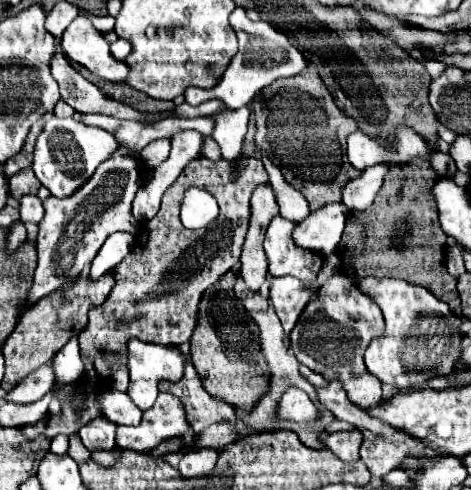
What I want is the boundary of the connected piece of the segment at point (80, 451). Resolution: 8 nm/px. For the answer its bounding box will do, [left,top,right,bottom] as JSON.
[68,434,90,464]

